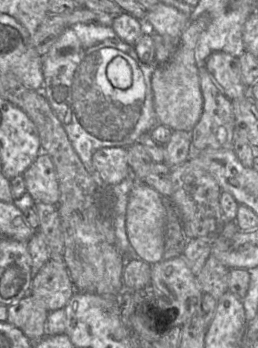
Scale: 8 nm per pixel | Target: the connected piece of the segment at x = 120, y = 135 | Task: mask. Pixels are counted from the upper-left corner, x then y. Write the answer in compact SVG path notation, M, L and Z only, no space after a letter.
M76 23L66 28L42 58L44 76L41 93L64 127L86 170L99 186L105 186L93 166L95 151L104 147L129 147L157 126L151 76L155 64L140 61L133 45L122 40L109 26Z

